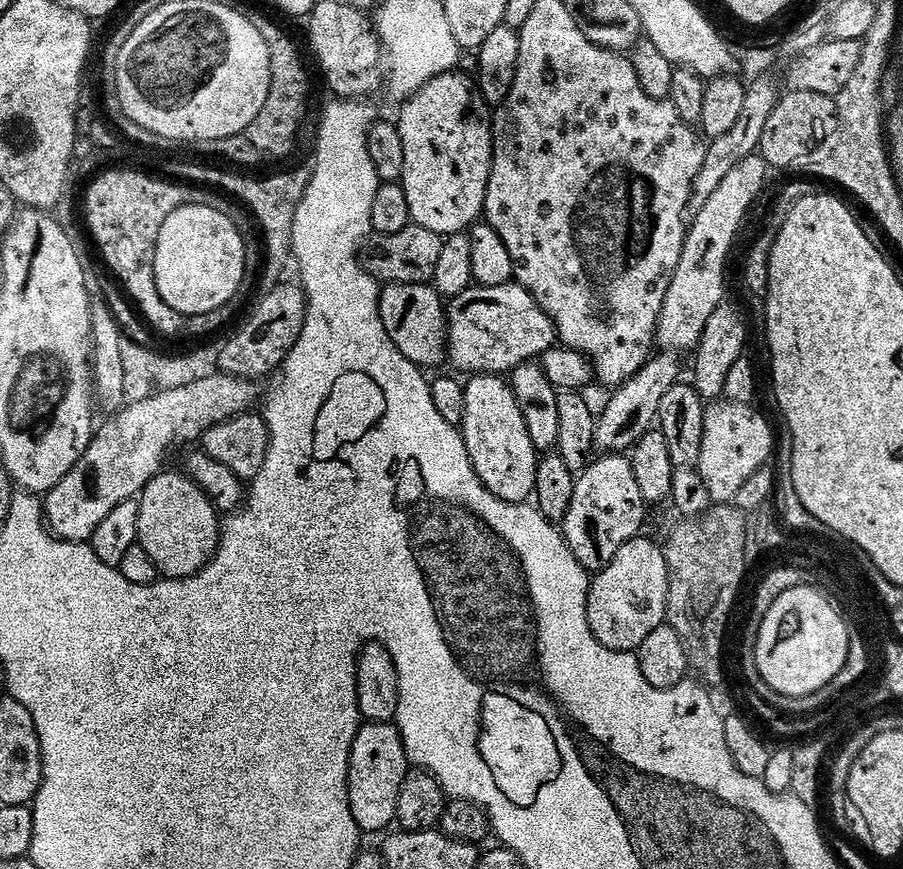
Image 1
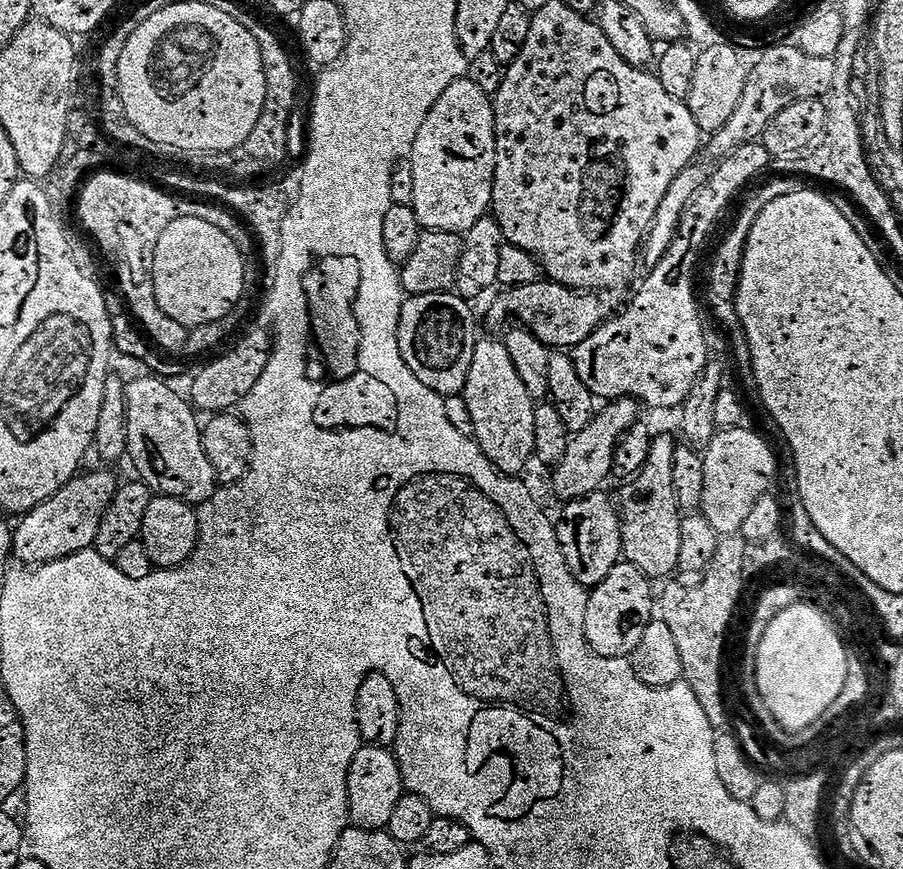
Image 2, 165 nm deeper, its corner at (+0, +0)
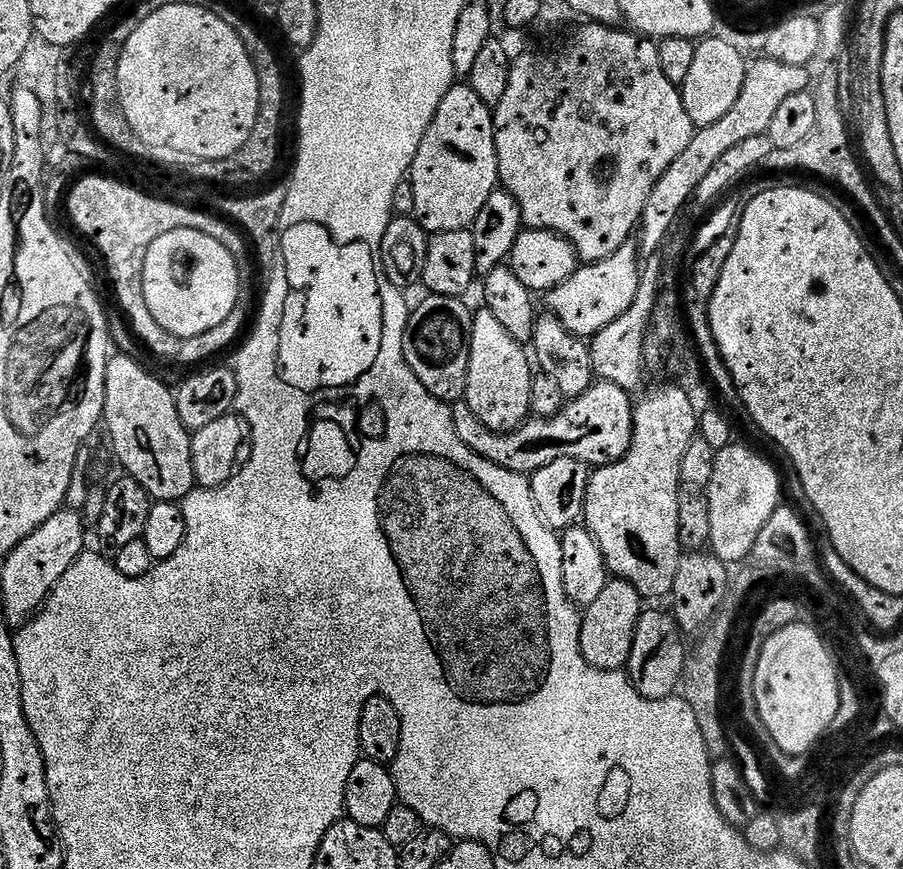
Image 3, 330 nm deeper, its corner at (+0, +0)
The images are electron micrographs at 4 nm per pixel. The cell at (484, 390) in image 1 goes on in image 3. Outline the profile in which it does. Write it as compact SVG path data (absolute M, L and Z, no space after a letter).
M477 311L472 317L470 366L464 399L490 431L512 432L529 419L533 375L534 364L525 345L512 338L492 312Z

